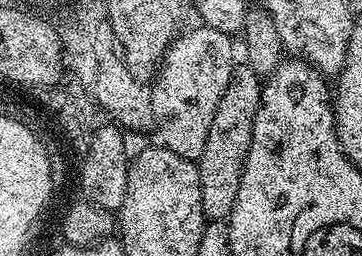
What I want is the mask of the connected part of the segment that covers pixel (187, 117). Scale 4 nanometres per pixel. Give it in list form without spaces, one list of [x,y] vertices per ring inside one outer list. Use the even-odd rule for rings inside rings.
[[[205,26],[197,27],[183,31],[170,43],[170,49],[163,56],[151,86],[152,114],[155,115],[156,136],[162,139],[159,140],[161,147],[172,150],[172,154],[180,154],[180,158],[195,162],[200,154],[204,154],[204,145],[208,142],[208,130],[212,127],[216,106],[220,106],[220,98],[224,98],[224,90],[228,90],[228,82],[236,67],[231,33]]]

